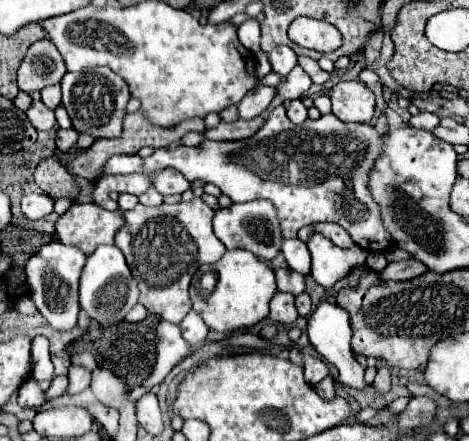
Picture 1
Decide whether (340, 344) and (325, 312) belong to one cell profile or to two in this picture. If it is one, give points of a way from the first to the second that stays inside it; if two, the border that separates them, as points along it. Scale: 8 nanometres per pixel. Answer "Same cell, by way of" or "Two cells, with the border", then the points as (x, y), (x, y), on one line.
Same cell, by way of (331, 327)

